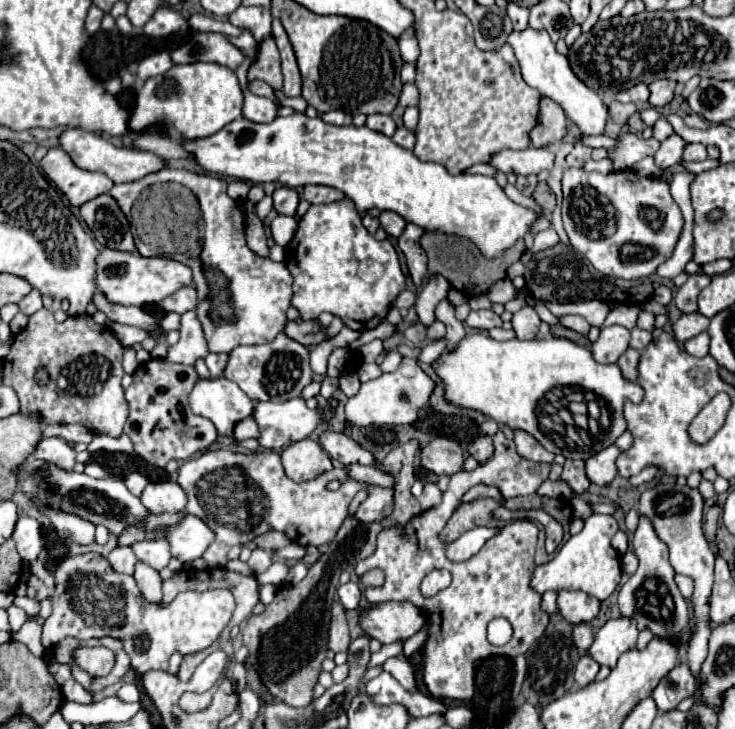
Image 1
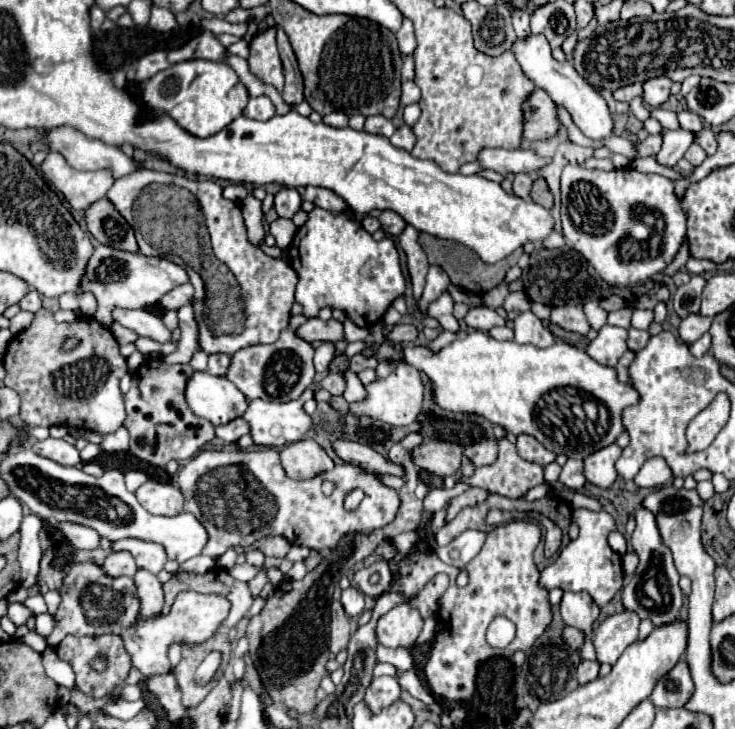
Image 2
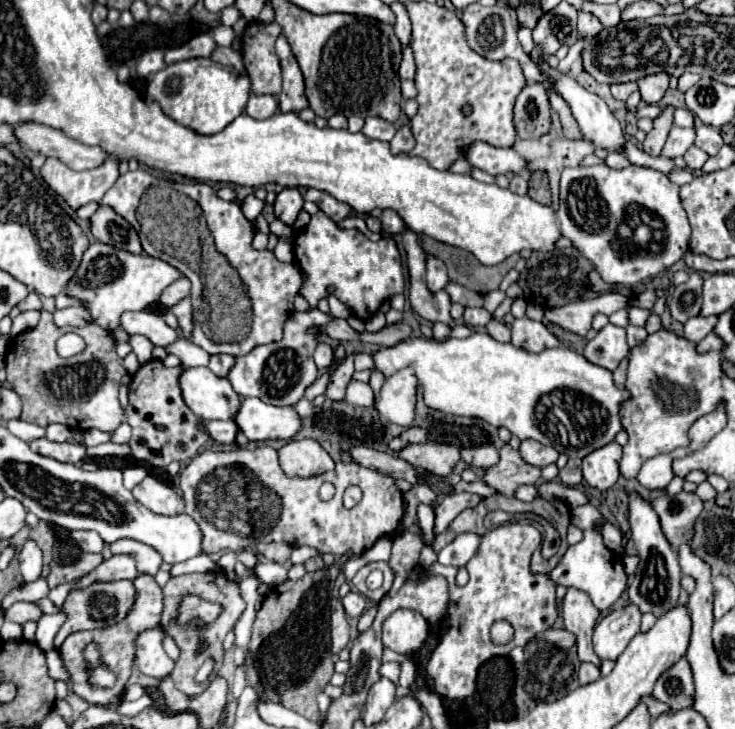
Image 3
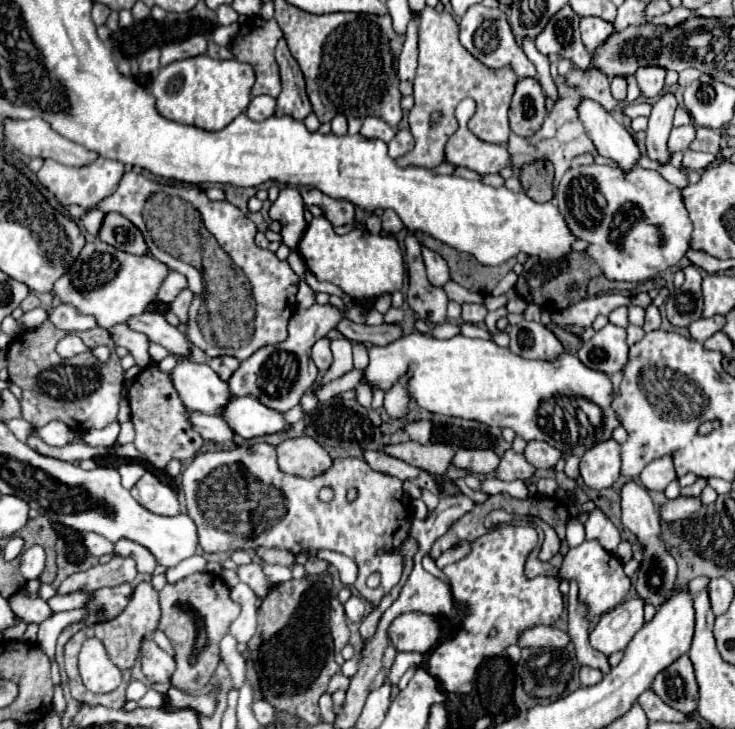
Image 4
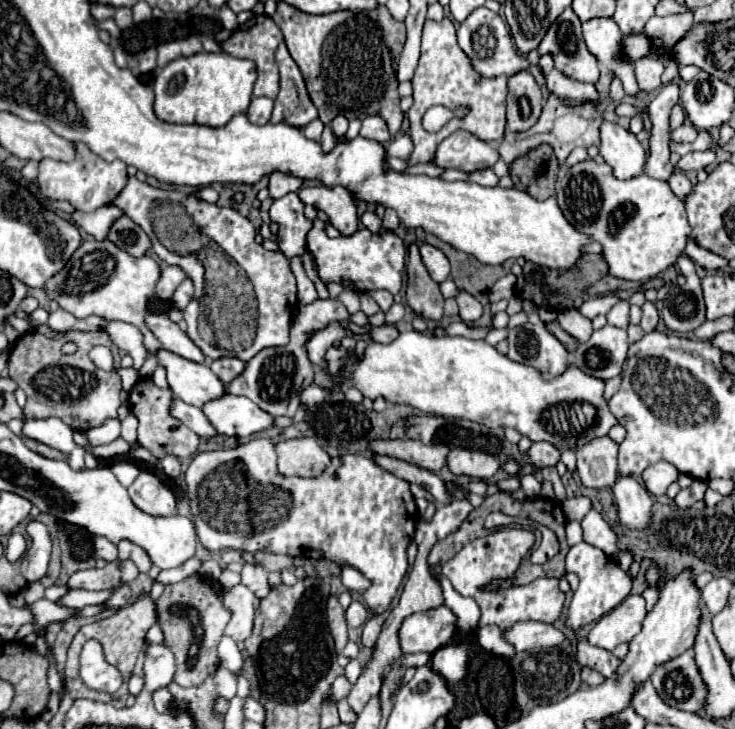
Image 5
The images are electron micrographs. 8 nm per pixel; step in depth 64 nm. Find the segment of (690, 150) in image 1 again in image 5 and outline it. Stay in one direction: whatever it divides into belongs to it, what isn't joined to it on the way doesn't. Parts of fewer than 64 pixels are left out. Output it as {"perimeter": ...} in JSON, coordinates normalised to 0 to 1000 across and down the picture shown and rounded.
{"perimeter":[[[963,206],[963,209],[939,209],[939,211],[933,211],[933,214],[925,217],[925,222],[922,222],[920,230],[928,233],[928,236],[939,236],[939,233],[950,236],[950,233],[961,230],[963,225],[969,225],[971,217],[974,217],[974,211],[969,206]]]}

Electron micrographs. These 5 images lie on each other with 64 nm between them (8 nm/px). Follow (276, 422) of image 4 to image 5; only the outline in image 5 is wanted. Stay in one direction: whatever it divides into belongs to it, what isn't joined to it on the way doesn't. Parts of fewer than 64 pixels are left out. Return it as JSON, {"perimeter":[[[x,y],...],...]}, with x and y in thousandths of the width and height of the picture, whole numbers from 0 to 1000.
{"perimeter":[[[305,540],[294,549],[280,551],[275,562],[299,598],[335,601],[346,593],[367,587],[373,579],[370,571],[354,565],[354,560],[348,560],[348,554],[332,543]]]}

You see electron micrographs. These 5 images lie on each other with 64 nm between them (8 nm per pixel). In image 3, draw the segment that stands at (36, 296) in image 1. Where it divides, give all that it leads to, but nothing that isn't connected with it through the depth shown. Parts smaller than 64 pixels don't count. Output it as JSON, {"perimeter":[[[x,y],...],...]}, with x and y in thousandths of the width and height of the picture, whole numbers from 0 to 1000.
{"perimeter":[[[41,401],[41,403],[24,417],[24,422],[27,422],[27,425],[54,425],[57,417],[54,417],[52,403],[49,403],[49,401]]]}

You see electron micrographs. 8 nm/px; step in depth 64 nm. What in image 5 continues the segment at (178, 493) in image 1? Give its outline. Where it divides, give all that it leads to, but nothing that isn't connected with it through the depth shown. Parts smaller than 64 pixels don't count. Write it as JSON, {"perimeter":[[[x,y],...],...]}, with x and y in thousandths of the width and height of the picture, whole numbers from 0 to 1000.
{"perimeter":[[[190,647],[174,678],[182,694],[204,708],[231,708],[234,697],[239,697],[237,678],[204,647]]]}

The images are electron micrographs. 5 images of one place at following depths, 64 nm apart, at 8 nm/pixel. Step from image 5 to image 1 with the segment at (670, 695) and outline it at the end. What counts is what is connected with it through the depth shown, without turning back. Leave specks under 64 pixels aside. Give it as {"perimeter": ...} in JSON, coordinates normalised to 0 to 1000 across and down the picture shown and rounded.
{"perimeter":[[[933,908],[922,911],[898,933],[898,938],[890,944],[887,957],[895,968],[895,974],[914,974],[920,971],[931,957],[941,955],[947,949],[947,933],[939,925],[939,916]]]}

